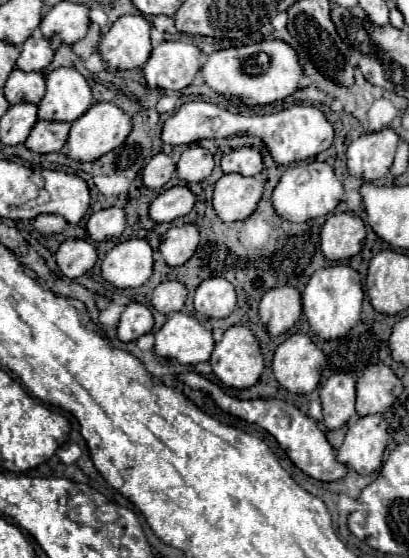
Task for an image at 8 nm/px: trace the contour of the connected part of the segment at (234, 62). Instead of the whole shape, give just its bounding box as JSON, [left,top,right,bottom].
[201,40,303,106]

